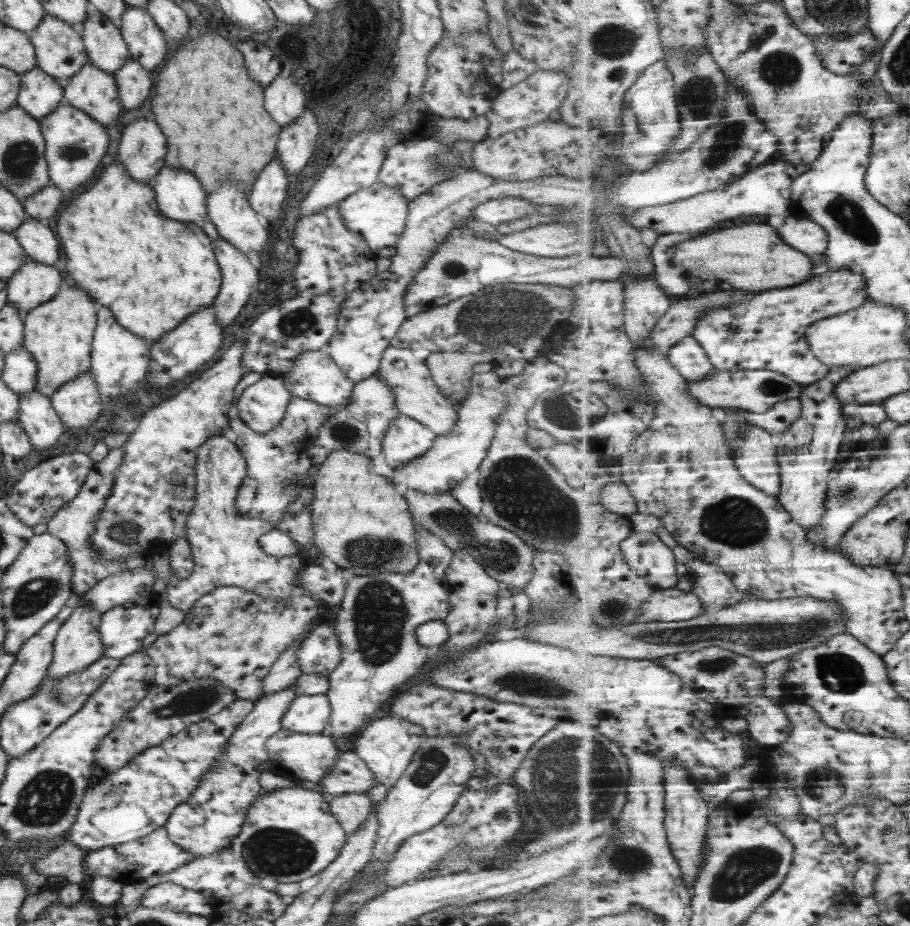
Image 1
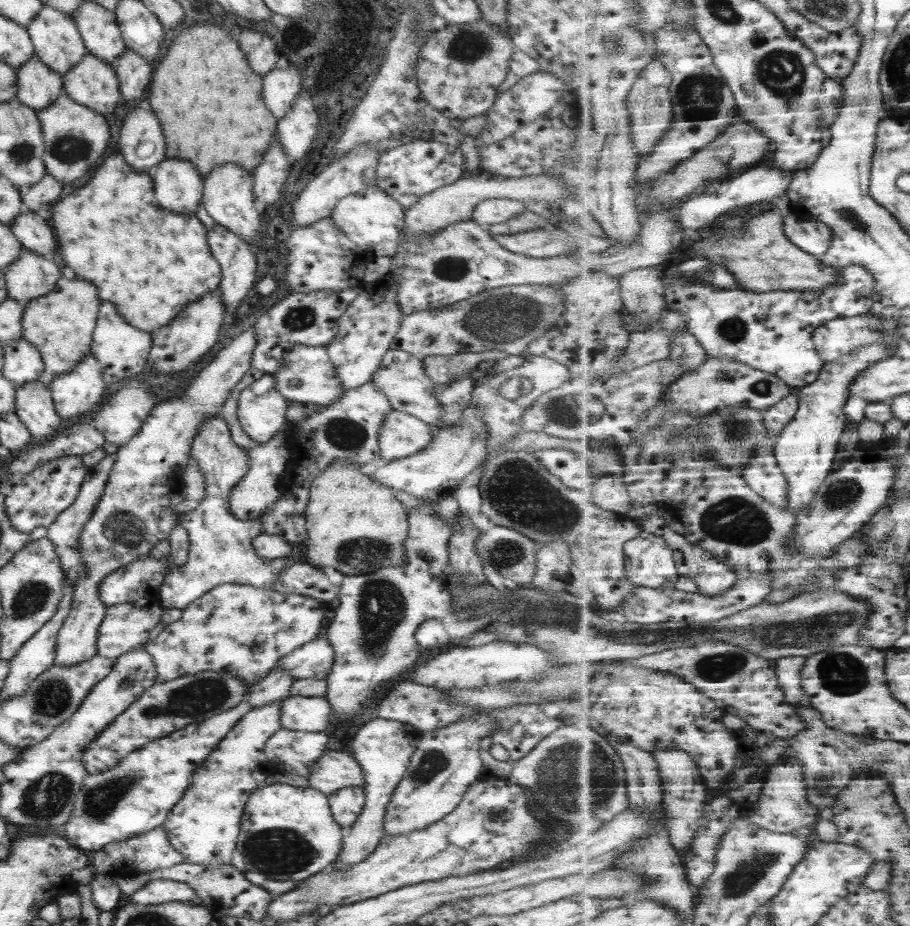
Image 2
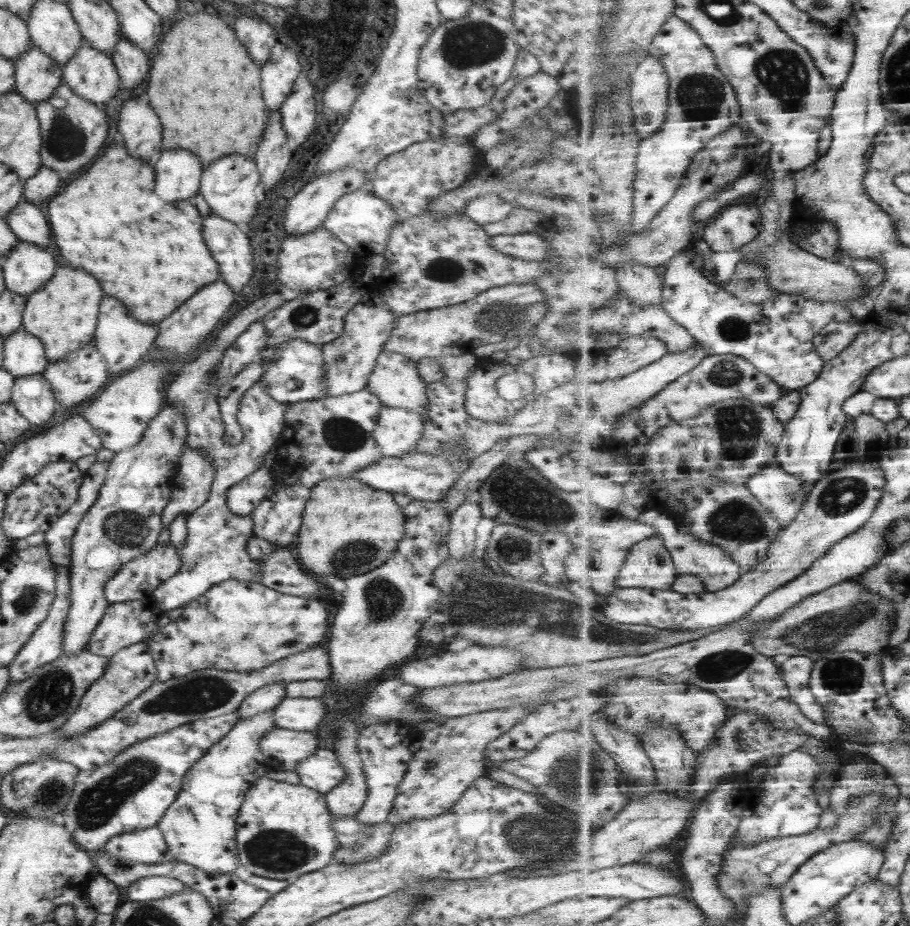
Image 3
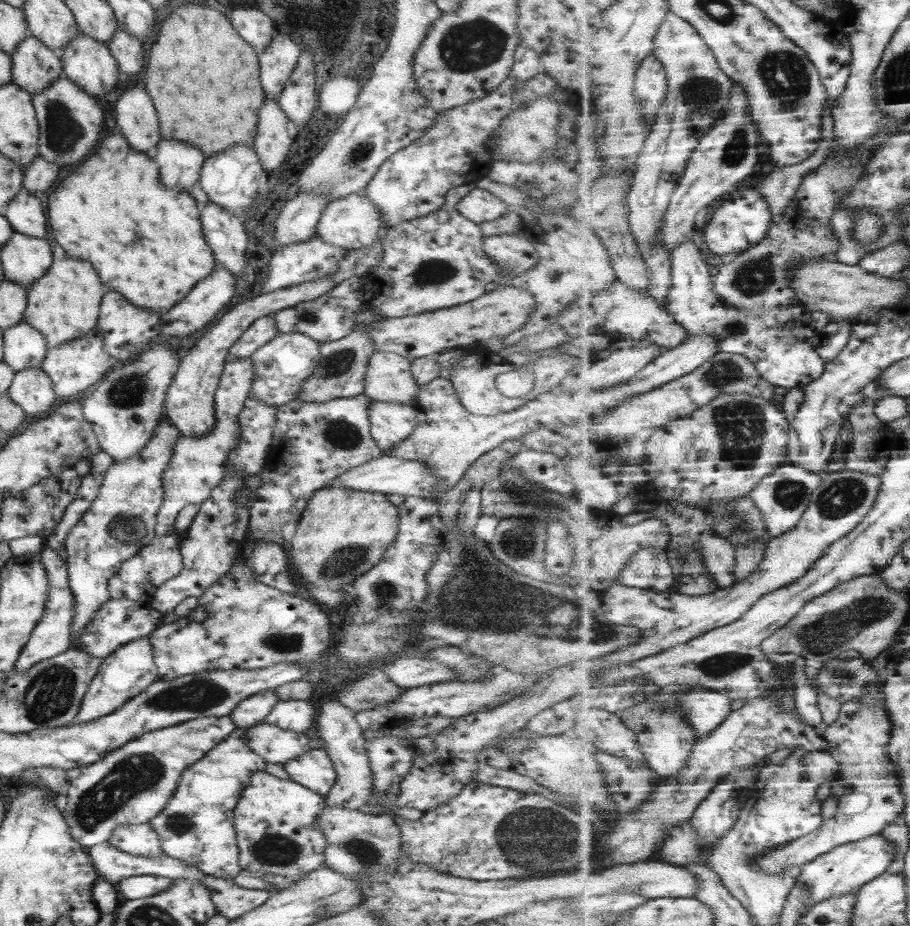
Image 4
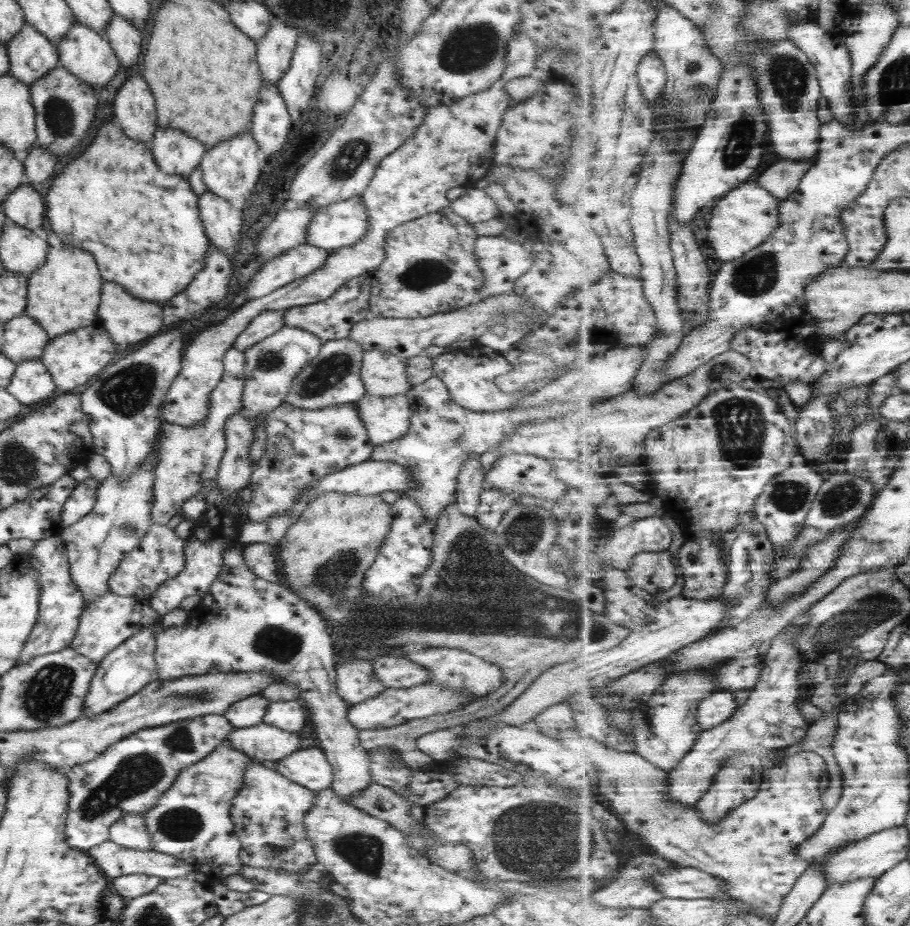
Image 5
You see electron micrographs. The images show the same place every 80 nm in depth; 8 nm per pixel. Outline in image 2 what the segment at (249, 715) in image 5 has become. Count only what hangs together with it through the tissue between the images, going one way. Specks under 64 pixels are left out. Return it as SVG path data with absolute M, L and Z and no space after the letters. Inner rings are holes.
M273 667L267 675L247 690L244 700L249 703L249 708L281 701L290 695L288 692L293 681L294 678L290 677L288 672Z

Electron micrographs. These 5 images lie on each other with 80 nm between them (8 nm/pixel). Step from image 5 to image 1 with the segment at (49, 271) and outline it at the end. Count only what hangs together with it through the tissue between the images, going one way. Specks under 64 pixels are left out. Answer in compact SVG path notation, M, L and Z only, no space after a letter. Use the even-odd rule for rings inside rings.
M74 286L58 288L55 297L23 314L21 345L37 362L34 390L47 398L61 385L90 368L90 344L96 327L97 304L83 290Z

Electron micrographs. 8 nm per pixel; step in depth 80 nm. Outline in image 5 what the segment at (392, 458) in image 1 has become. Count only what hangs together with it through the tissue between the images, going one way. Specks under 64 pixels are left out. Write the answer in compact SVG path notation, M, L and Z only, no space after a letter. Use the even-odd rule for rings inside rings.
M365 392L355 404L372 445L385 445L387 442L396 441L409 428L411 411L403 394L381 397Z

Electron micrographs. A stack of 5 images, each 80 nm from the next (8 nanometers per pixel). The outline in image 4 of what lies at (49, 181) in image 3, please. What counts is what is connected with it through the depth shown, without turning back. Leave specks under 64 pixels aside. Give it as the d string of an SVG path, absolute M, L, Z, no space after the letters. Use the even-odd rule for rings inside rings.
M36 156L22 171L22 188L33 195L47 192L55 186L59 167Z

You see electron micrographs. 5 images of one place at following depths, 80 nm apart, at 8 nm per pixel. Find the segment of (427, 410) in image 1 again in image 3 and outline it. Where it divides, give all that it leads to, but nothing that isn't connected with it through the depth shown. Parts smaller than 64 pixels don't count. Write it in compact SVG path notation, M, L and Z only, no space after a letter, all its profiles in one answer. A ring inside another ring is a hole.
M381 351L375 361L373 371L367 377L365 389L369 389L385 406L416 412L421 415L426 409L425 384L417 376L415 363L402 354Z

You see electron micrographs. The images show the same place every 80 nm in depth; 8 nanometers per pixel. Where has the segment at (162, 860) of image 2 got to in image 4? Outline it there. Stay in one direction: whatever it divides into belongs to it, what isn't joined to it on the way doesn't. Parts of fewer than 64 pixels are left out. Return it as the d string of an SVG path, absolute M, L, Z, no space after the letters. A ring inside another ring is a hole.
M148 823L129 824L127 827L113 829L106 842L117 851L133 856L159 857L163 852L159 848L157 838Z

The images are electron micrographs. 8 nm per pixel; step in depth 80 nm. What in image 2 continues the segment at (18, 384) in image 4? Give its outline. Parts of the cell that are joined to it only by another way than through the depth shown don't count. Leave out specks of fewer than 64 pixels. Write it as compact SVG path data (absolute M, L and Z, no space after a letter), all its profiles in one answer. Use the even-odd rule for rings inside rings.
M35 379L15 386L13 412L37 442L48 440L64 422L57 416L50 390Z

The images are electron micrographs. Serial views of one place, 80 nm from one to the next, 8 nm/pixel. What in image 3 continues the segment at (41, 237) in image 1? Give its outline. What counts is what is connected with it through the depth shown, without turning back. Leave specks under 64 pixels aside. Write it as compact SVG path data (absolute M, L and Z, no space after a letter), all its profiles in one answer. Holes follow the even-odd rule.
M20 199L17 206L5 216L4 221L17 241L24 241L39 247L49 245L48 220L39 206Z

